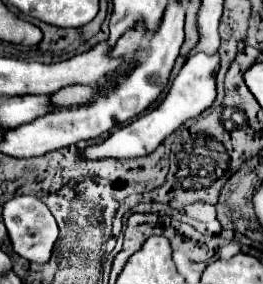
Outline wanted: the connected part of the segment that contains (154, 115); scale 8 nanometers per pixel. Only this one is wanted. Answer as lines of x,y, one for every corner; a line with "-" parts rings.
197,53
189,57
181,69
181,73
175,77
169,93
163,97
159,107
149,109
145,115
137,117
133,123
119,127
111,133
109,139
105,139
99,145
91,145
83,151
83,157
87,159
101,159
101,157
143,157
149,155
159,147
159,143
169,137
173,131
177,131
185,121
199,117
205,109
209,109
217,97
215,87
215,75
219,71
219,53
217,55
205,55

